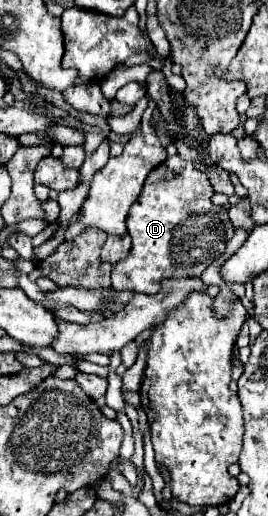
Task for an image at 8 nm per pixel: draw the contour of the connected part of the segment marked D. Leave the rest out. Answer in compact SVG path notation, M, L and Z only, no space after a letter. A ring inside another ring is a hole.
M176 155L154 167L144 183L140 197L130 207L126 225L132 237L132 249L130 255L112 269L112 289L152 295L160 291L160 281L168 277L200 277L202 271L226 251L226 245L234 235L228 209L212 205L212 185L206 173L198 171L192 163L180 161L182 159Z

